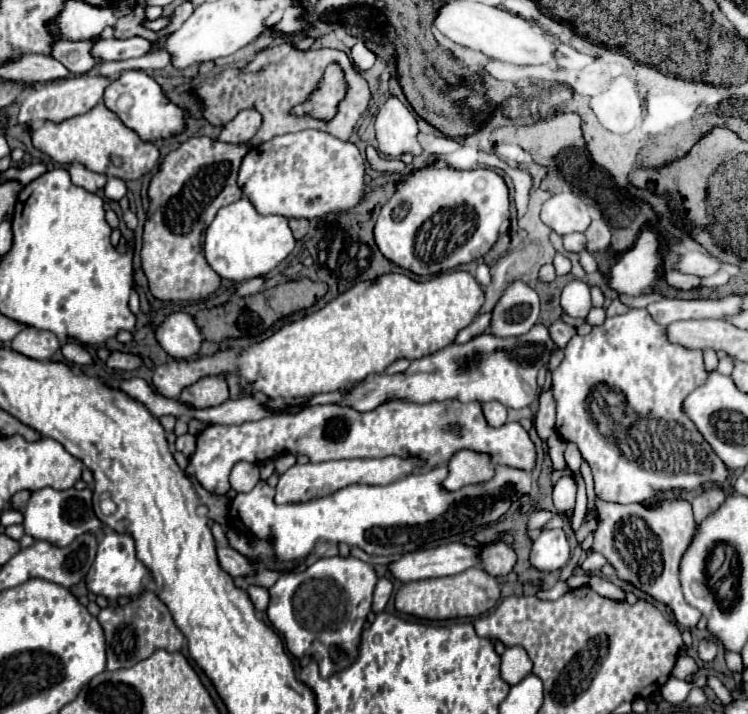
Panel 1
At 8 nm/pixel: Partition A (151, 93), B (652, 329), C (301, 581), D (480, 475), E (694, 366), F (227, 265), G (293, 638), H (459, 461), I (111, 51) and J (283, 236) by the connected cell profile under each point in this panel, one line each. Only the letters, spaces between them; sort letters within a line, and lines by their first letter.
A
B E
C G
D H
F J
I

